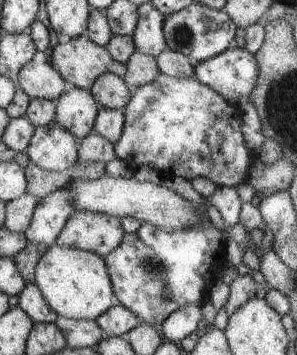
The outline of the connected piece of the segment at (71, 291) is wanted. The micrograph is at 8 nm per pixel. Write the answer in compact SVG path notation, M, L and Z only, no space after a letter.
M50 245L35 266L34 283L58 316L95 320L117 303L104 258L91 251Z

